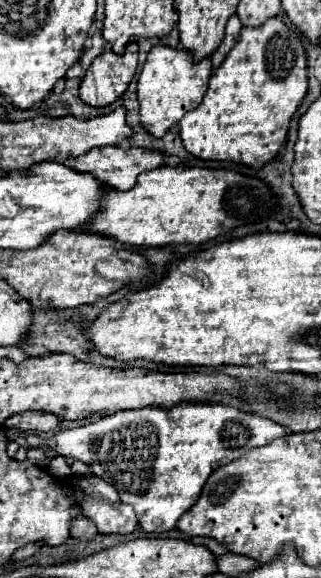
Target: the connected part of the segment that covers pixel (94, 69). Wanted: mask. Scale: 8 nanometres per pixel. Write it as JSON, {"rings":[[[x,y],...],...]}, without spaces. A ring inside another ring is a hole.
{"rings":[[[130,42],[124,54],[104,52],[94,58],[80,84],[80,98],[90,106],[112,104],[126,92],[138,66],[138,44]]]}

